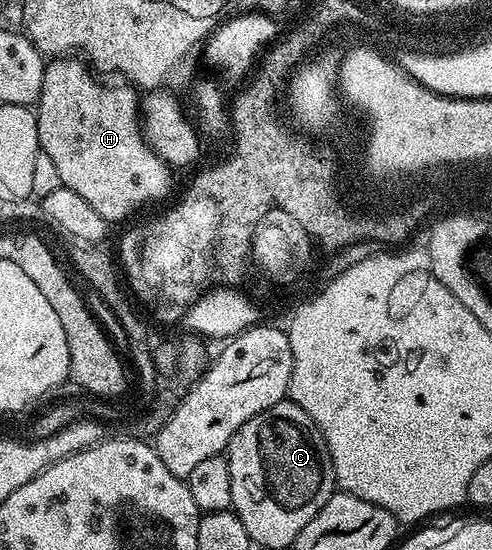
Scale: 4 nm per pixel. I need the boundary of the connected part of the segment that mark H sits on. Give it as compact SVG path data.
M54 58L47 63L42 89L36 101L38 147L48 154L48 158L52 158L63 188L80 194L80 198L85 198L88 206L100 214L100 218L114 222L128 219L145 204L164 199L170 192L172 169L144 139L139 93L130 86L109 88L97 79L101 80L78 58Z

